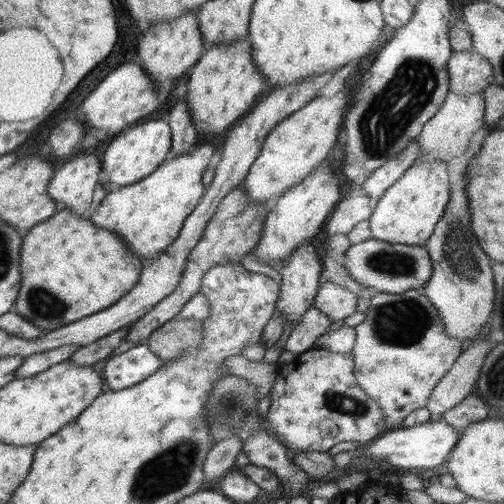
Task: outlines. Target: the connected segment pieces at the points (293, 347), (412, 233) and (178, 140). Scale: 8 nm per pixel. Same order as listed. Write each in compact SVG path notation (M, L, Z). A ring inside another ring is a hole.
M311 306L293 328L286 340L285 350L294 354L306 352L315 347L315 342L327 332L327 326L334 321Z
M416 160L406 169L398 183L390 186L377 202L369 218L371 238L390 244L425 247L436 223L442 218L450 198L449 176L446 163L426 163Z
M246 38L207 47L192 67L186 86L185 96L180 98L170 112L168 124L172 134L172 148L166 160L194 149L200 142L197 132L204 137L214 137L230 131L242 116L248 115L256 98L272 89L271 84L257 70Z

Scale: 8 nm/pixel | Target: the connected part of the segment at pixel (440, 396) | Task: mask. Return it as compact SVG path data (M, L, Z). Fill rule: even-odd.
M480 334L452 365L452 368L437 382L432 395L426 403L431 412L432 422L443 420L442 414L460 404L462 400L475 393L475 385L486 355L496 346Z

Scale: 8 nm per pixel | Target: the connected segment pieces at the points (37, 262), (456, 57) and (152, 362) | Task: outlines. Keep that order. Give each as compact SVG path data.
M60 208L54 216L35 224L23 234L20 252L21 287L12 311L42 330L51 331L100 312L118 302L138 282L144 264L128 245L105 228L95 226L91 219Z
M454 50L447 62L449 92L474 94L493 82L493 68L483 56L473 50Z
M146 342L112 357L104 366L104 380L110 391L120 391L146 380L163 365Z

